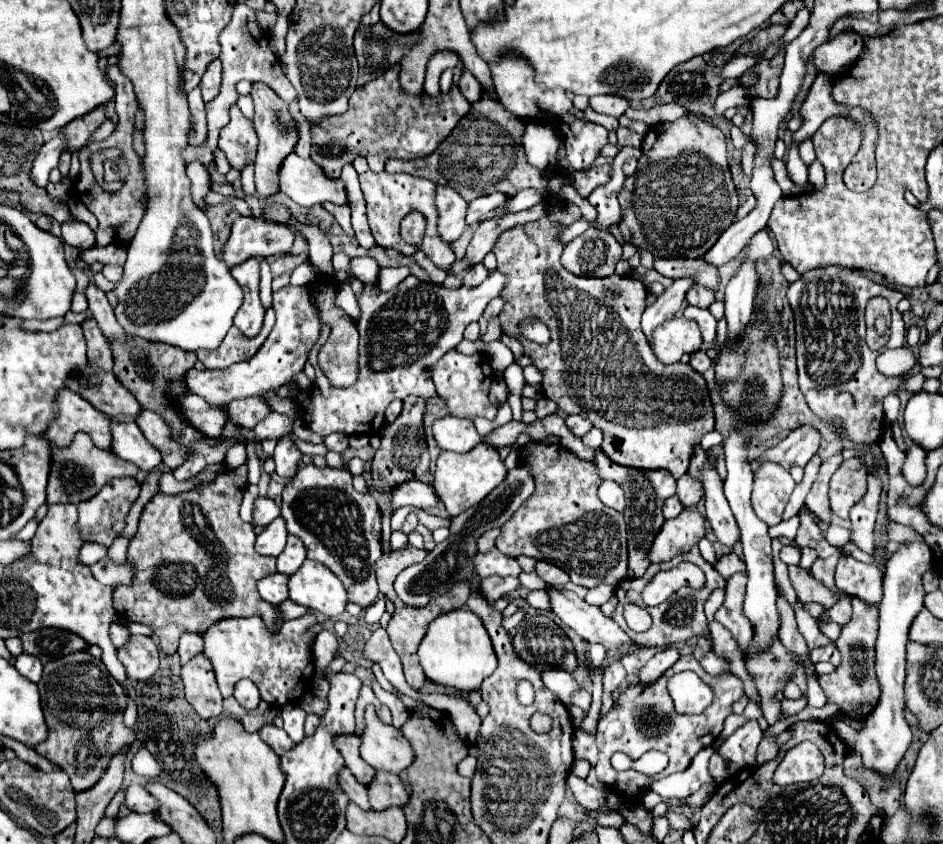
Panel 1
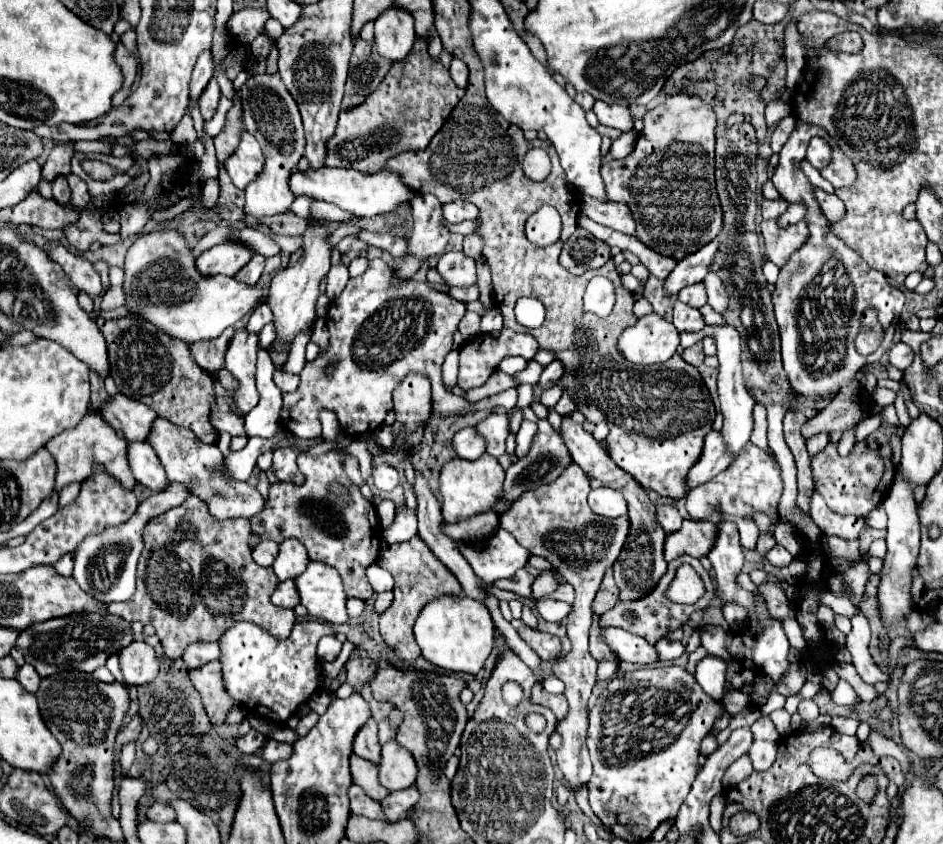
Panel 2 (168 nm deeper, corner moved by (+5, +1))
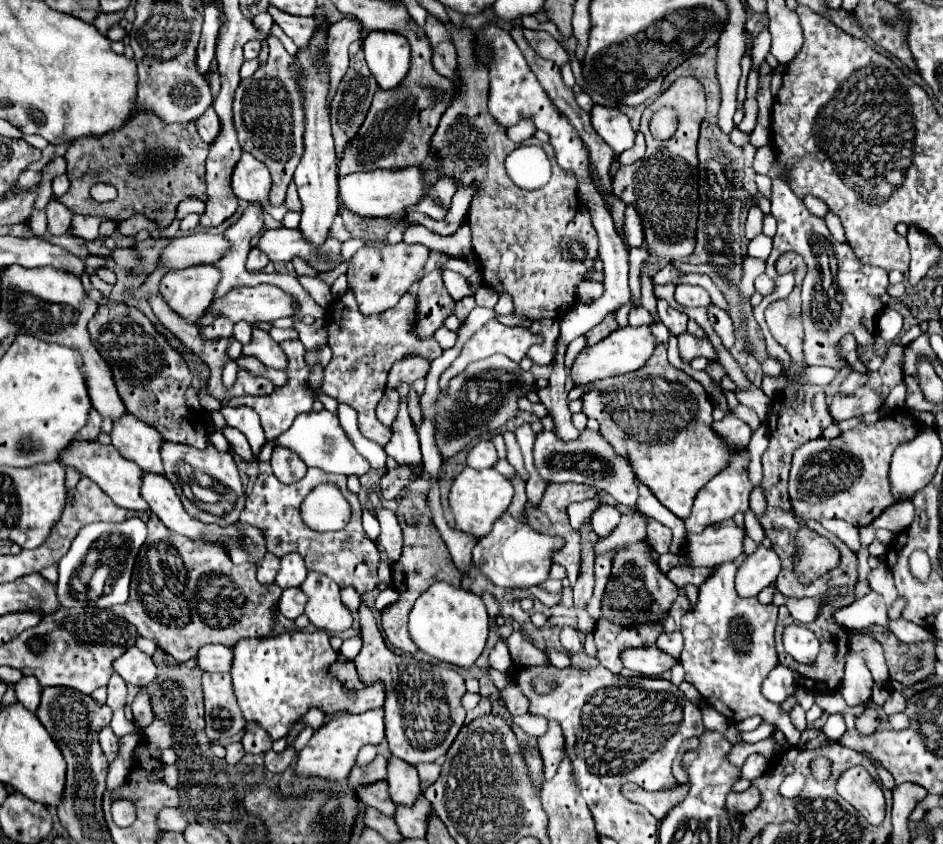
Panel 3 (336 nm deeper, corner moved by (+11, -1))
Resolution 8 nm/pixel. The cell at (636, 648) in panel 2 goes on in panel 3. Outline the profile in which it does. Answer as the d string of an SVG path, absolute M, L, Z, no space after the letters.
M628 648L628 652L622 652L622 664L624 668L632 670L636 676L650 676L658 678L662 672L670 670L676 660L662 652L660 648Z

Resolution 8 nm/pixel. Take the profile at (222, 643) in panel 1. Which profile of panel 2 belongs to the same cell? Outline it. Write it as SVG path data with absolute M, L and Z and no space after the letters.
M304 620L298 622L286 640L276 640L260 626L250 622L236 622L220 638L222 646L222 672L228 694L244 708L258 712L260 716L286 724L298 706L306 704L310 696L320 688L320 666L316 646L322 636L330 636L334 630L326 622Z

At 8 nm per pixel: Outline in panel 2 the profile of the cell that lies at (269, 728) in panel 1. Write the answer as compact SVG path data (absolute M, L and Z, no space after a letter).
M268 740L266 746L264 746L264 760L268 764L276 764L280 760L286 760L290 758L290 752L292 752L292 744L282 744L282 742L274 742L274 740Z

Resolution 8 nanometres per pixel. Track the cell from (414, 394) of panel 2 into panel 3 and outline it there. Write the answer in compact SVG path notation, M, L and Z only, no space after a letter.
M408 356L392 366L392 370L388 374L388 388L396 390L396 386L402 382L412 384L420 378L426 378L428 370L430 370L430 360L426 360L422 356Z

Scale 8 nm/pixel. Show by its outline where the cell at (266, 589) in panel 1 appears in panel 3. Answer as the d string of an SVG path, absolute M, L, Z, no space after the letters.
M286 588L278 600L278 612L290 620L298 618L304 612L306 596L300 588Z

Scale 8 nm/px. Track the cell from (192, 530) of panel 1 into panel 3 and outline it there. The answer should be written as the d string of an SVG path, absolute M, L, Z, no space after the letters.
M150 514L148 538L142 544L134 564L130 598L124 606L116 606L112 610L126 622L134 624L140 636L156 642L156 646L162 648L166 654L170 654L176 662L186 662L194 658L198 648L204 644L232 646L242 638L270 636L276 624L274 602L280 598L280 594L282 594L280 586L268 584L268 588L264 588L256 580L254 564L244 564L244 566L232 564L228 550L222 544L188 540L184 536L178 536L178 532L164 528L164 522L158 520L154 514Z

